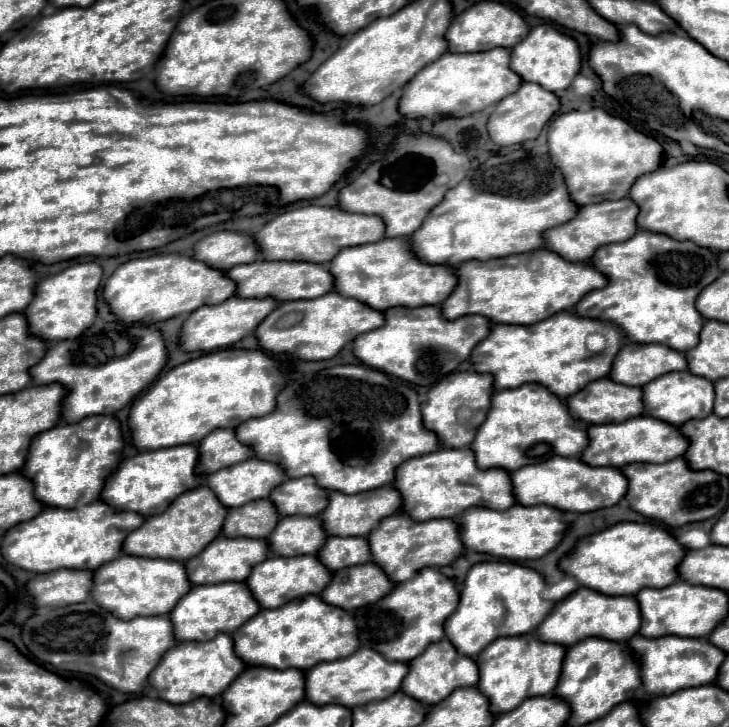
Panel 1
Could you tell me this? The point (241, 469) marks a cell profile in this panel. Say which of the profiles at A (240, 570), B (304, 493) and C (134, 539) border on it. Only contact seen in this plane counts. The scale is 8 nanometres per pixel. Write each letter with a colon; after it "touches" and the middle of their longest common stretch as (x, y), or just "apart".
A: apart
B: touches (275, 487)
C: touches (216, 496)

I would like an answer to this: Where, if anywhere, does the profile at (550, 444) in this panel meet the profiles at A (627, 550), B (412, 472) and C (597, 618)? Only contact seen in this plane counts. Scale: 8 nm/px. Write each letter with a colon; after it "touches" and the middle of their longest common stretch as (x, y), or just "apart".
A: apart
B: touches (486, 469)
C: apart

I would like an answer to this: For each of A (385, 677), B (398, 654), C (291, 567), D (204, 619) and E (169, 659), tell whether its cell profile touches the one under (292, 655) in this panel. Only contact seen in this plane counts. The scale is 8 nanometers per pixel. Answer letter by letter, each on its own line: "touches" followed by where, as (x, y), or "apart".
A: touches (333, 659)
B: touches (356, 629)
C: touches (291, 601)
D: touches (246, 620)
E: touches (235, 653)

